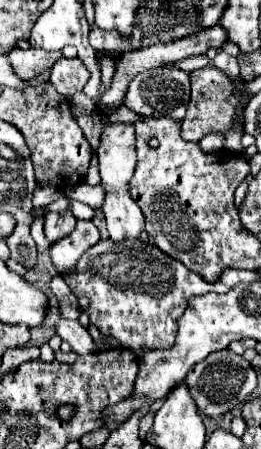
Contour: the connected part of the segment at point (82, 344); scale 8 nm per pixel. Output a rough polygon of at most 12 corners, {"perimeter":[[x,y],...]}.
{"perimeter":[[58,320],[56,334],[78,354],[94,352],[94,340],[78,320]]}

